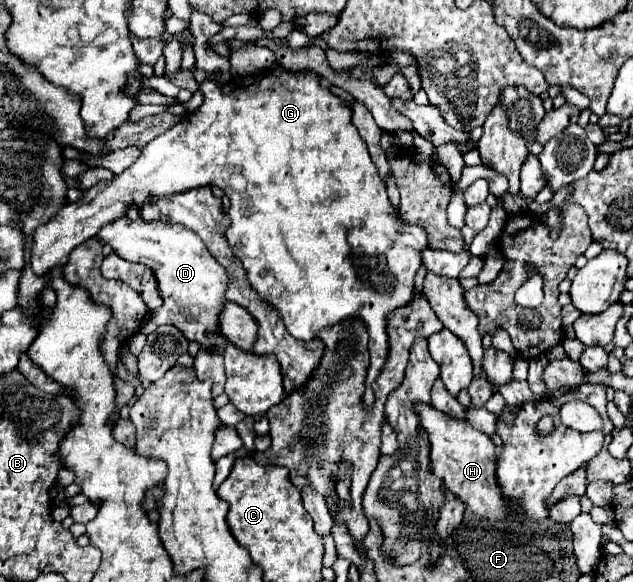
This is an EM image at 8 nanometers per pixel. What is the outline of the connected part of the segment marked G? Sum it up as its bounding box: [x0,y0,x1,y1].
[29,69,427,405]

